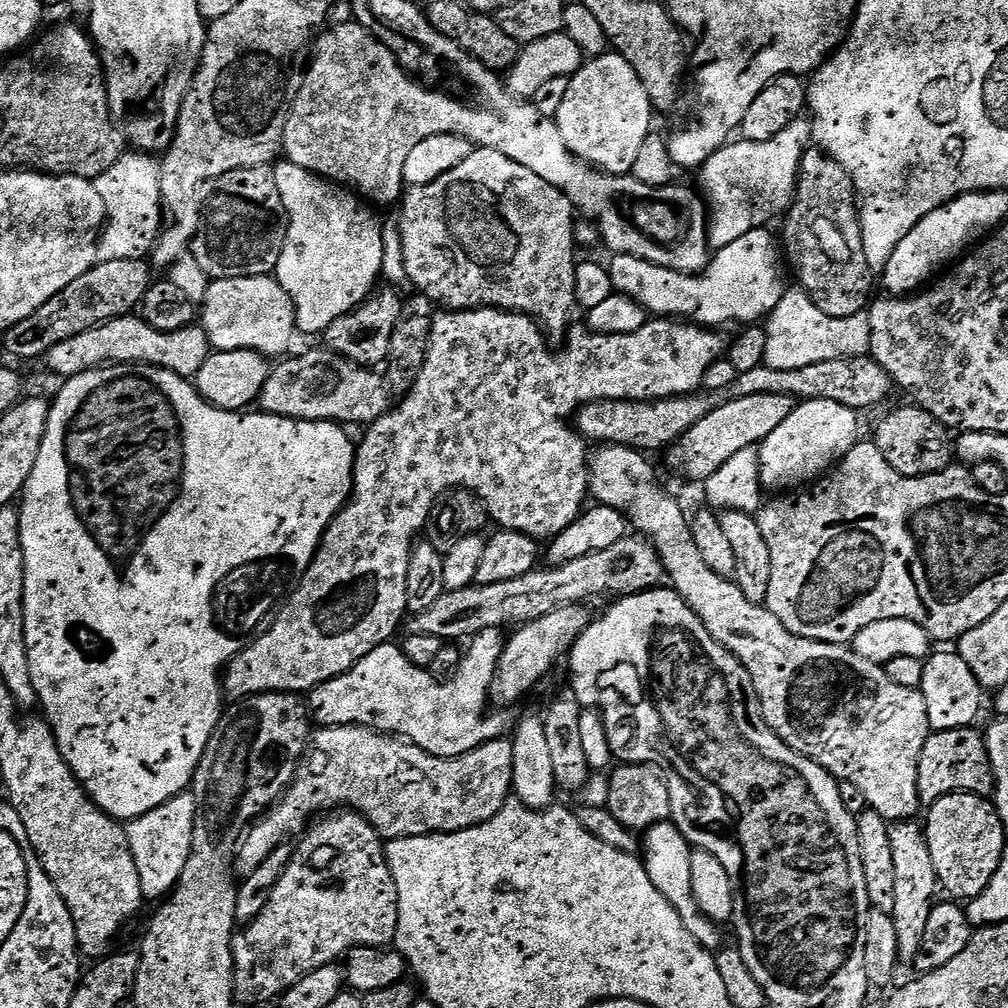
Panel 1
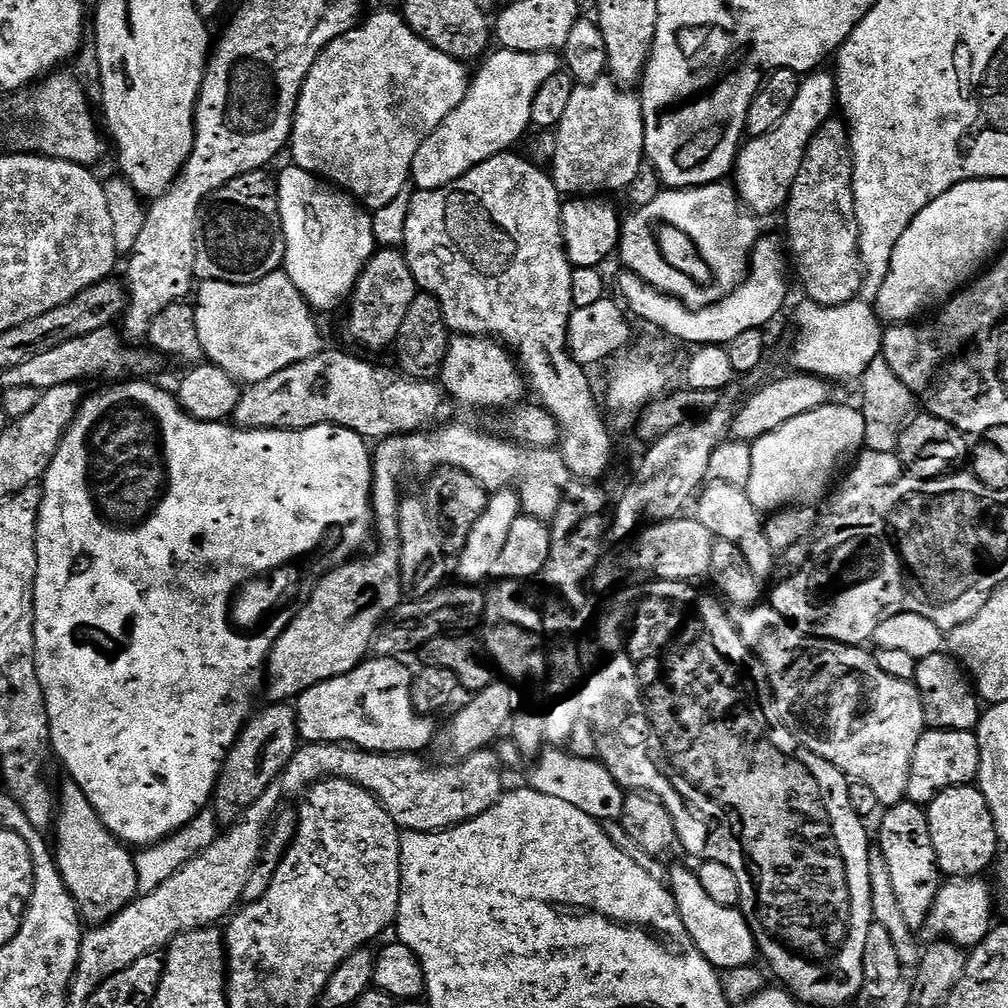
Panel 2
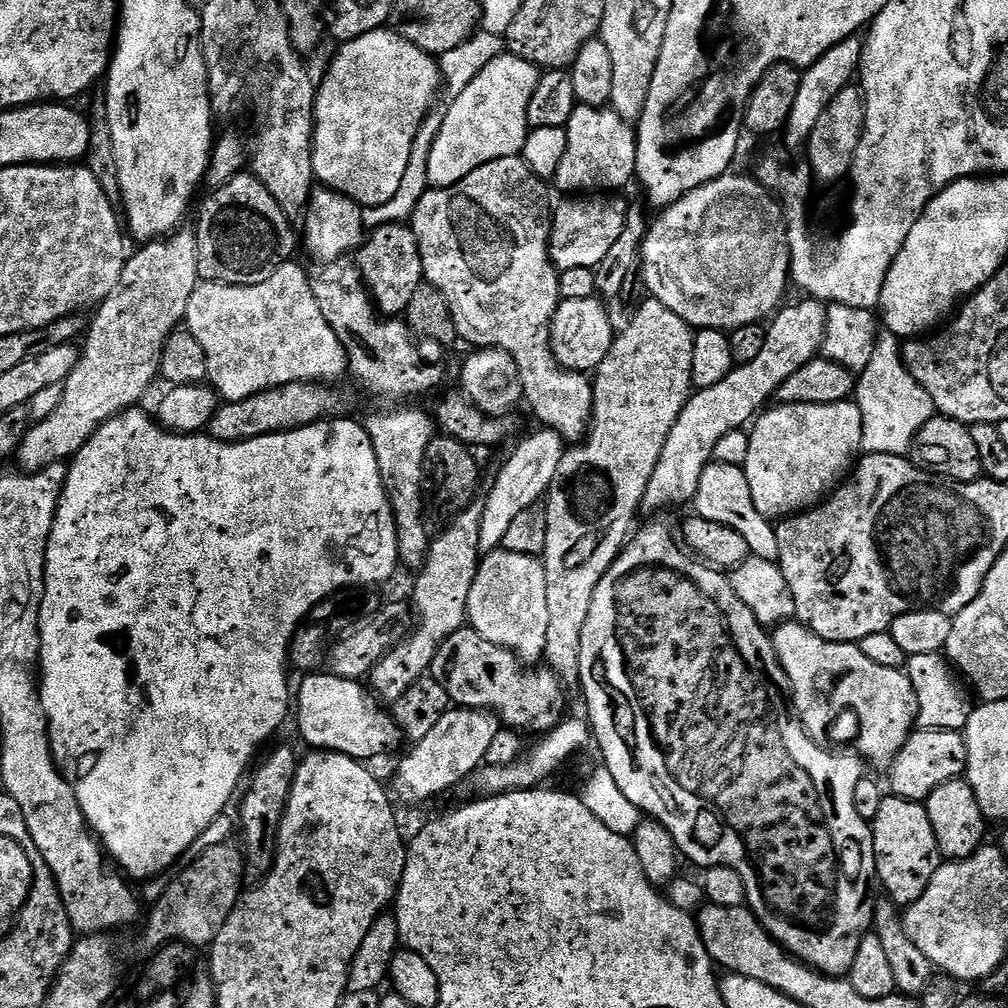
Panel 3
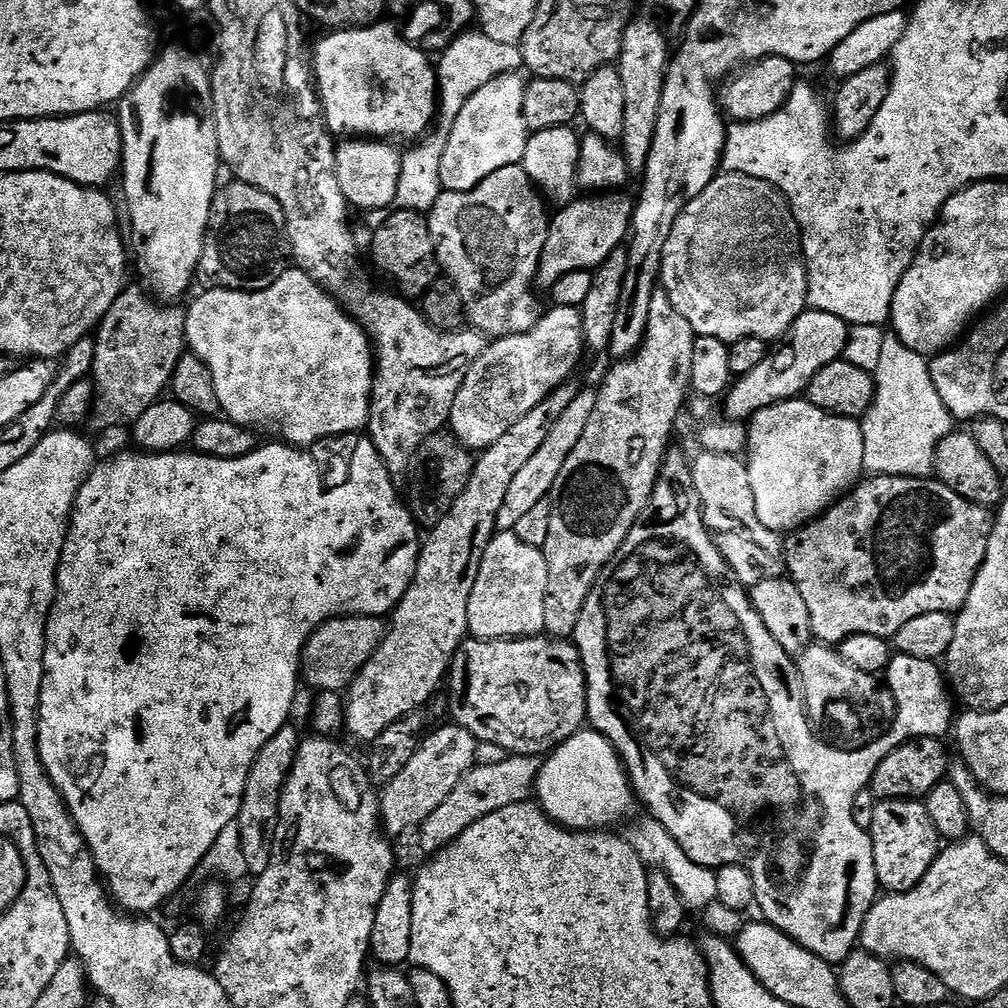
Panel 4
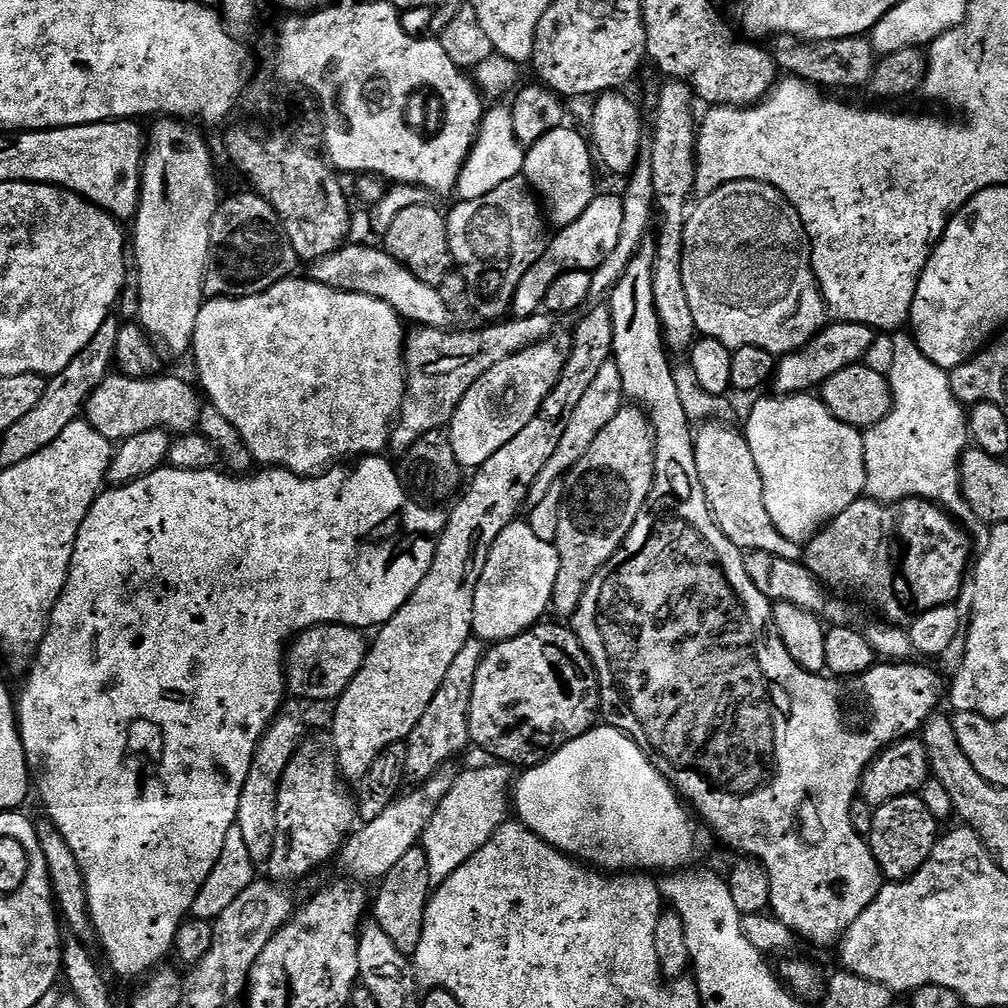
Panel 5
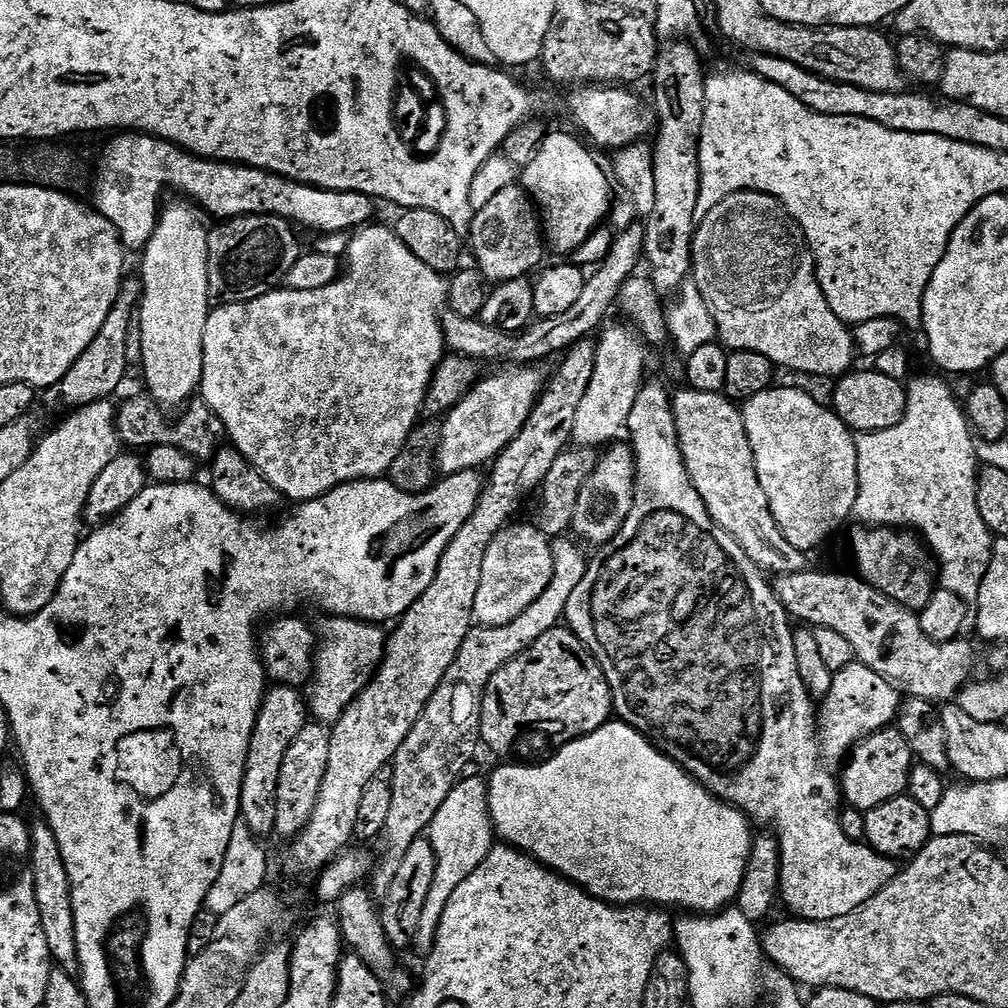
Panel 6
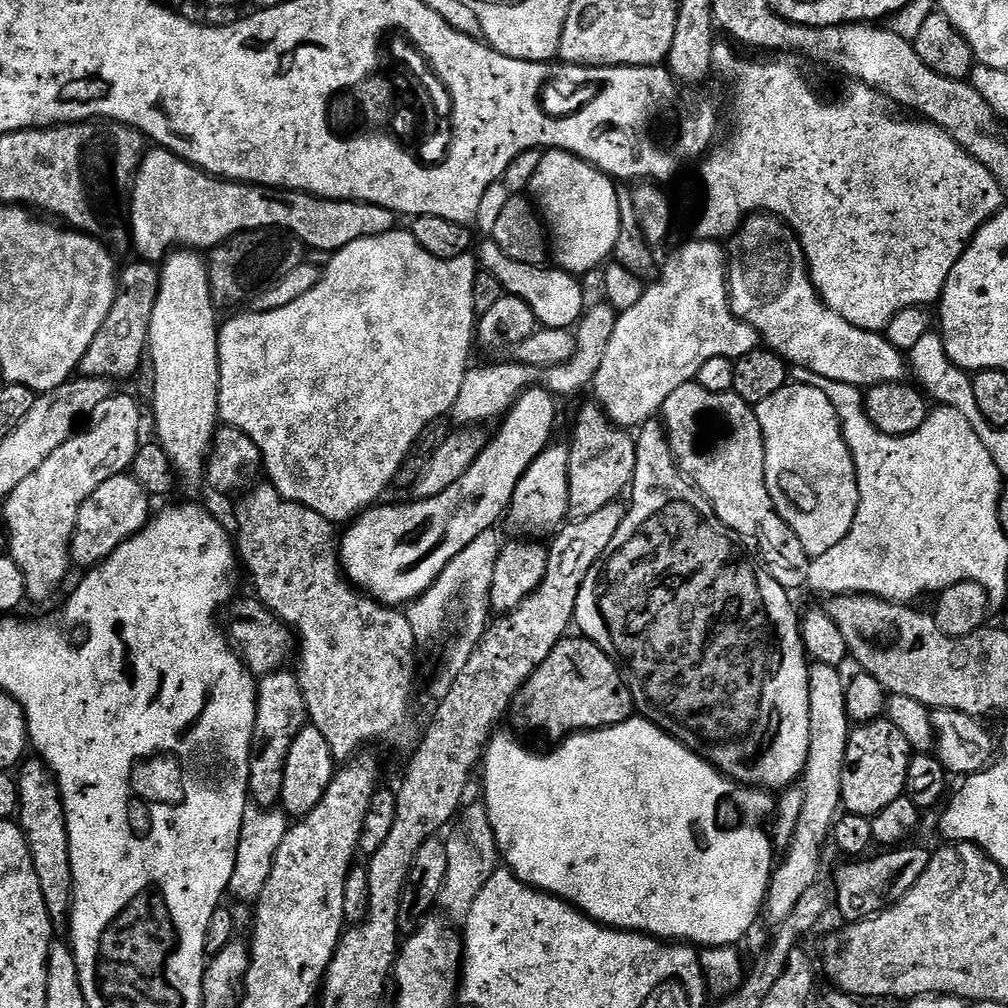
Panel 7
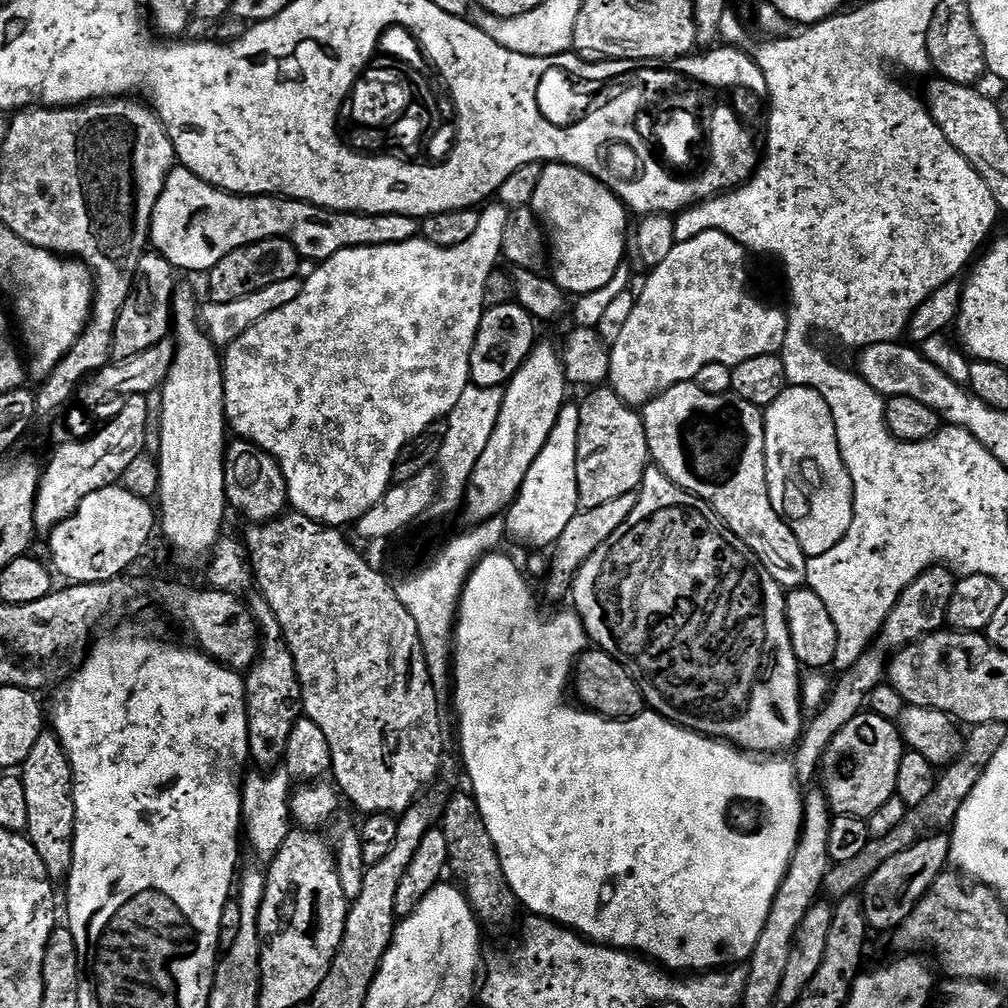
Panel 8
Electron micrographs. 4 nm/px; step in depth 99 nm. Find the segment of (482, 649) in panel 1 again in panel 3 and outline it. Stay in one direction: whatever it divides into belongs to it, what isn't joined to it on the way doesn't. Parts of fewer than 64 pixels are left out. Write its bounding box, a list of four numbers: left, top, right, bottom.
[294,674,398,762]

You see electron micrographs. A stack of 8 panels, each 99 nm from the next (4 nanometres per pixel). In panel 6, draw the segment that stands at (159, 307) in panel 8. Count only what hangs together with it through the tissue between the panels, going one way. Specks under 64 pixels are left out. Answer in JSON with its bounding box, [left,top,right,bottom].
[46,279,142,410]

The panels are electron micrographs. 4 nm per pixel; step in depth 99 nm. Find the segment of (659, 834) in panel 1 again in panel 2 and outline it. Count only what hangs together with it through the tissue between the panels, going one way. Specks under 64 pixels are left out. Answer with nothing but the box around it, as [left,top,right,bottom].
[670,868,758,970]

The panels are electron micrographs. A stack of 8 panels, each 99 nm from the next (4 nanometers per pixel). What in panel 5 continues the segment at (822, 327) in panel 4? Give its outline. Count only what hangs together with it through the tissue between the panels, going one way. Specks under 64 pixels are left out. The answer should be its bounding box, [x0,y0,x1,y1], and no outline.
[770,323,877,396]

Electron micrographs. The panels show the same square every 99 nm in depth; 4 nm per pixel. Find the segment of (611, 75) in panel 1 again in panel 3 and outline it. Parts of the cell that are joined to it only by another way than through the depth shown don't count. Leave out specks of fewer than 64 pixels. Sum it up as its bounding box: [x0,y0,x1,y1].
[554,106,636,194]

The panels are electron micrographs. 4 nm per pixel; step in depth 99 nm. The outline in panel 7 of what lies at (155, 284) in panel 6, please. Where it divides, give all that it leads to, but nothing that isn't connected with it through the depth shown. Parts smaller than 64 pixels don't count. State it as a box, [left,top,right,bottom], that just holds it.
[147,250,220,481]

